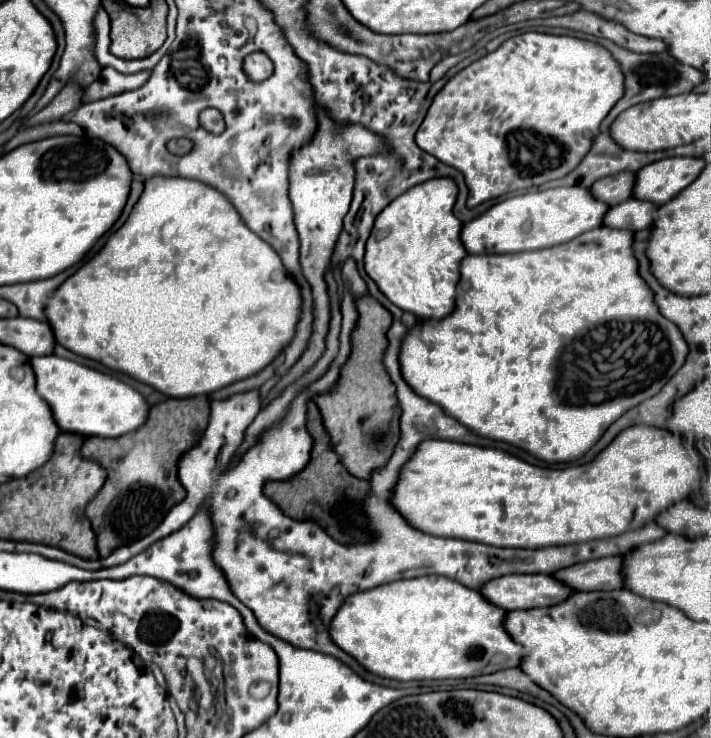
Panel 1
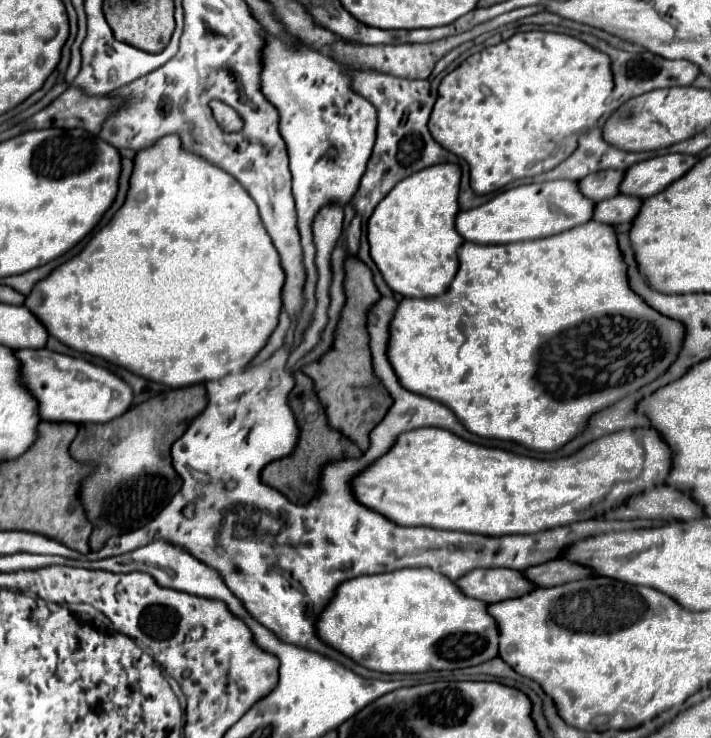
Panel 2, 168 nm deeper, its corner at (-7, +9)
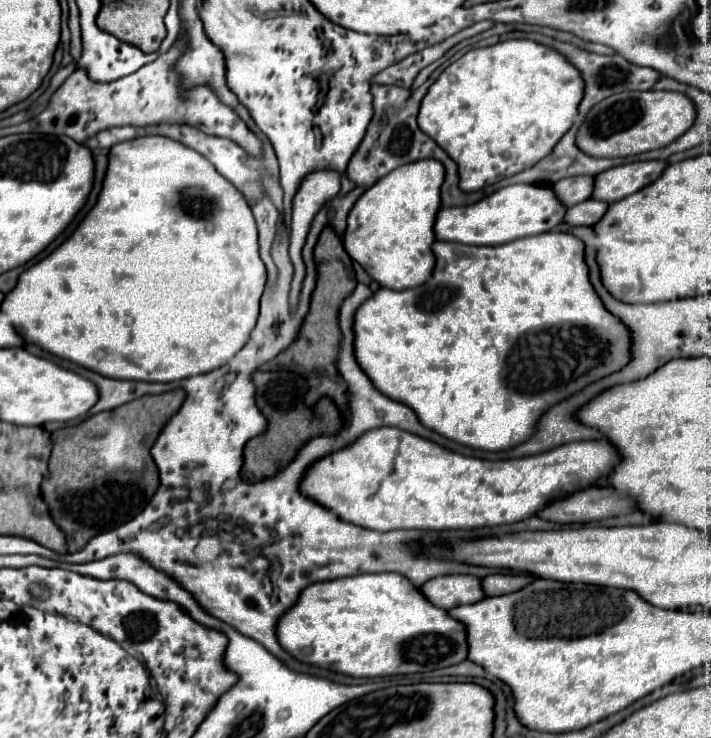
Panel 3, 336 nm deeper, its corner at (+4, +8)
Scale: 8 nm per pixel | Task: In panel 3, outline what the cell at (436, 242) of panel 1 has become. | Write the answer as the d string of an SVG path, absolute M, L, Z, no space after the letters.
M421 159L415 163L407 163L379 179L369 191L361 195L361 199L355 203L355 209L349 213L347 219L347 231L343 235L345 251L355 259L371 279L375 279L381 287L403 291L411 287L423 285L435 267L435 255L433 255L433 243L435 243L435 217L441 209L441 185L445 179L445 169L435 159Z

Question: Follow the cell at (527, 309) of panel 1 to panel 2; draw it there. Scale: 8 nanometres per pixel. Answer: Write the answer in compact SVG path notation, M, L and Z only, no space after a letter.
M590 220L562 234L540 238L540 240L496 244L496 246L464 242L458 248L458 272L444 294L432 296L432 298L404 298L400 306L396 308L396 318L392 318L390 322L388 360L392 362L392 368L396 370L396 376L400 378L400 384L406 390L444 402L444 406L448 406L452 414L460 418L460 424L466 426L468 432L482 438L510 440L528 450L554 452L562 448L566 442L570 442L574 436L578 436L592 414L618 402L626 394L646 386L648 382L664 374L664 370L668 370L668 366L678 358L682 338L684 338L684 328L680 322L664 318L650 306L644 306L642 298L636 298L636 294L628 288L626 264L618 248L614 228Z

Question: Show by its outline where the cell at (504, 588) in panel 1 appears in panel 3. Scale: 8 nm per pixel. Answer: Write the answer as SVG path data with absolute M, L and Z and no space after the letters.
M443 575L431 579L421 587L425 597L441 609L453 609L465 603L477 603L485 599L483 581L475 575Z

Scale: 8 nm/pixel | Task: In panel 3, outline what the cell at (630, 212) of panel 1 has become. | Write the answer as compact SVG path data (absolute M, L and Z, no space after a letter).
M587 199L585 203L579 203L577 207L569 207L565 215L565 223L569 225L589 225L593 227L595 223L601 221L601 217L607 213L609 205L605 201L597 199Z

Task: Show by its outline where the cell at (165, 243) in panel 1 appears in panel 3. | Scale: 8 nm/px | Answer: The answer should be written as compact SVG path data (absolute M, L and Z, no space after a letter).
M137 137L127 143L119 143L109 151L109 167L103 183L103 191L97 199L97 205L87 213L83 223L73 231L73 235L63 241L49 257L39 261L21 273L17 287L5 295L5 303L1 311L17 325L25 343L35 343L41 349L69 359L77 365L89 367L111 379L131 379L131 381L149 381L149 383L171 383L181 381L191 375L209 373L221 365L225 365L249 339L259 315L259 301L267 283L267 269L259 257L257 243L257 225L247 205L245 197L217 173L217 169L197 151L185 147L167 137Z

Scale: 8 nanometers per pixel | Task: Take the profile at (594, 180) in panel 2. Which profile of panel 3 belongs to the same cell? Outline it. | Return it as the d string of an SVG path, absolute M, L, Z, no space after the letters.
M577 175L577 177L567 177L561 179L553 185L553 191L557 191L557 197L565 207L573 207L581 201L591 199L595 187L595 179L589 175Z

